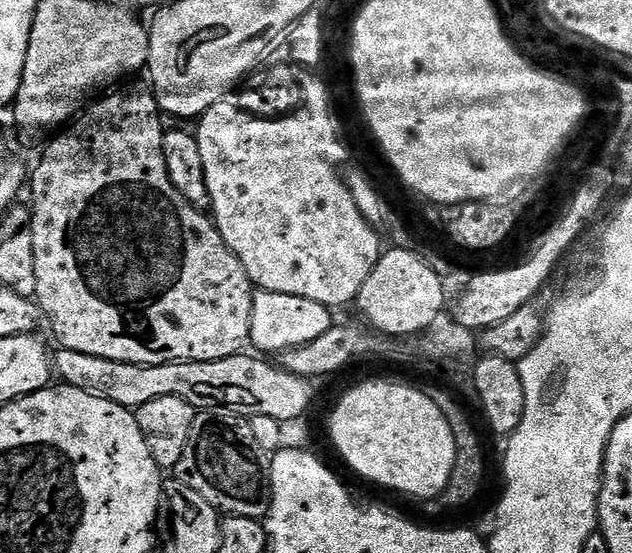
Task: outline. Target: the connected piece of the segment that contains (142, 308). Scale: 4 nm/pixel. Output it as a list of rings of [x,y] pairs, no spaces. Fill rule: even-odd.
[[[150,89],[119,90],[116,94],[110,94],[103,96],[108,98],[100,97],[92,101],[66,129],[50,139],[52,142],[48,144],[43,159],[35,166],[35,179],[32,177],[29,182],[30,188],[35,189],[35,206],[29,227],[37,264],[34,299],[39,303],[42,317],[51,321],[51,330],[62,349],[85,352],[85,356],[101,356],[105,360],[125,364],[156,366],[166,362],[212,362],[244,353],[251,341],[253,300],[257,290],[252,286],[249,272],[245,272],[241,260],[237,260],[237,256],[233,256],[225,244],[212,215],[199,211],[206,211],[210,207],[211,197],[209,184],[205,180],[205,163],[201,161],[201,148],[197,148],[194,133],[190,129],[171,130],[163,138],[164,119],[161,117],[159,99]]]

